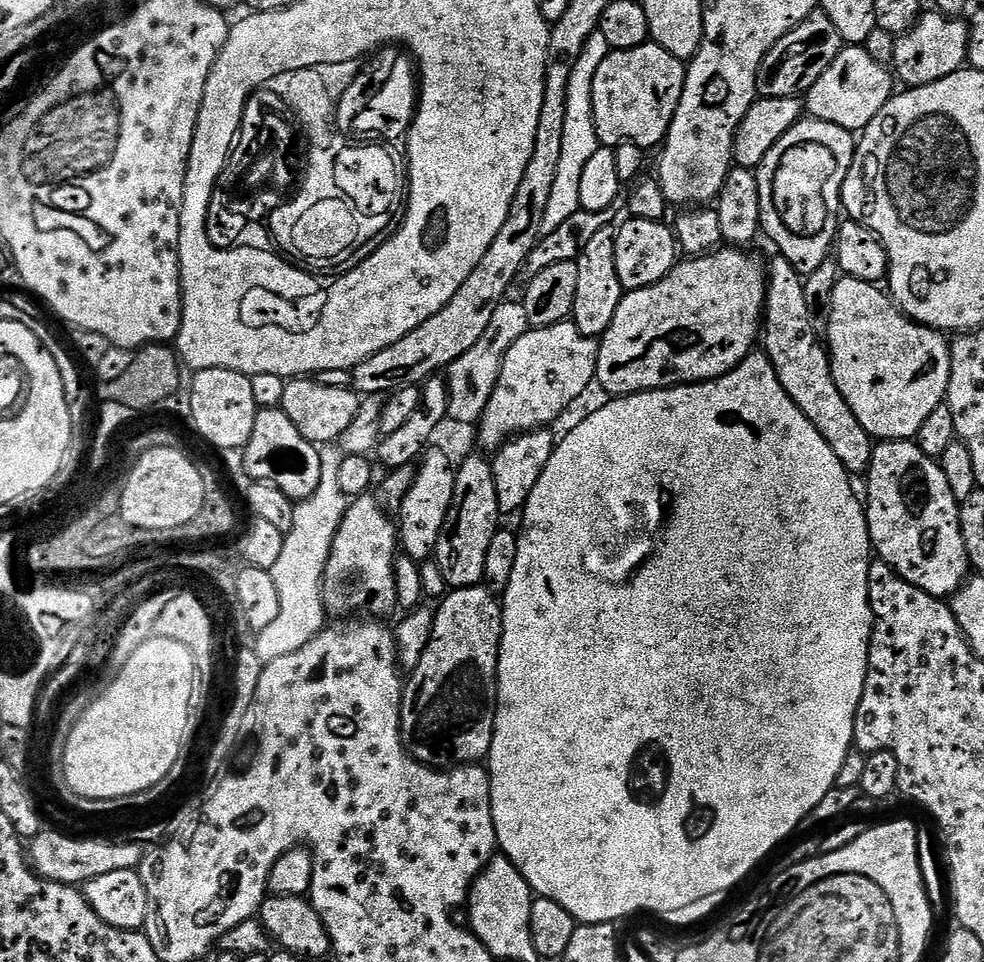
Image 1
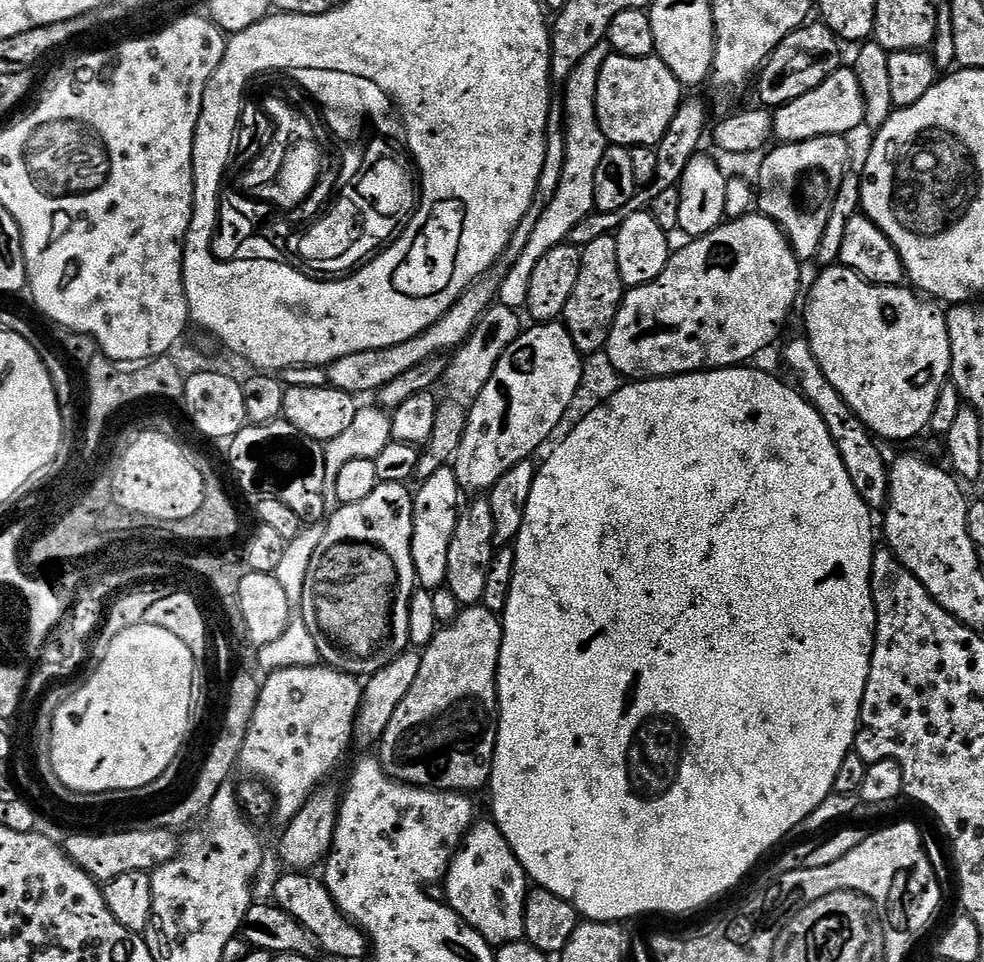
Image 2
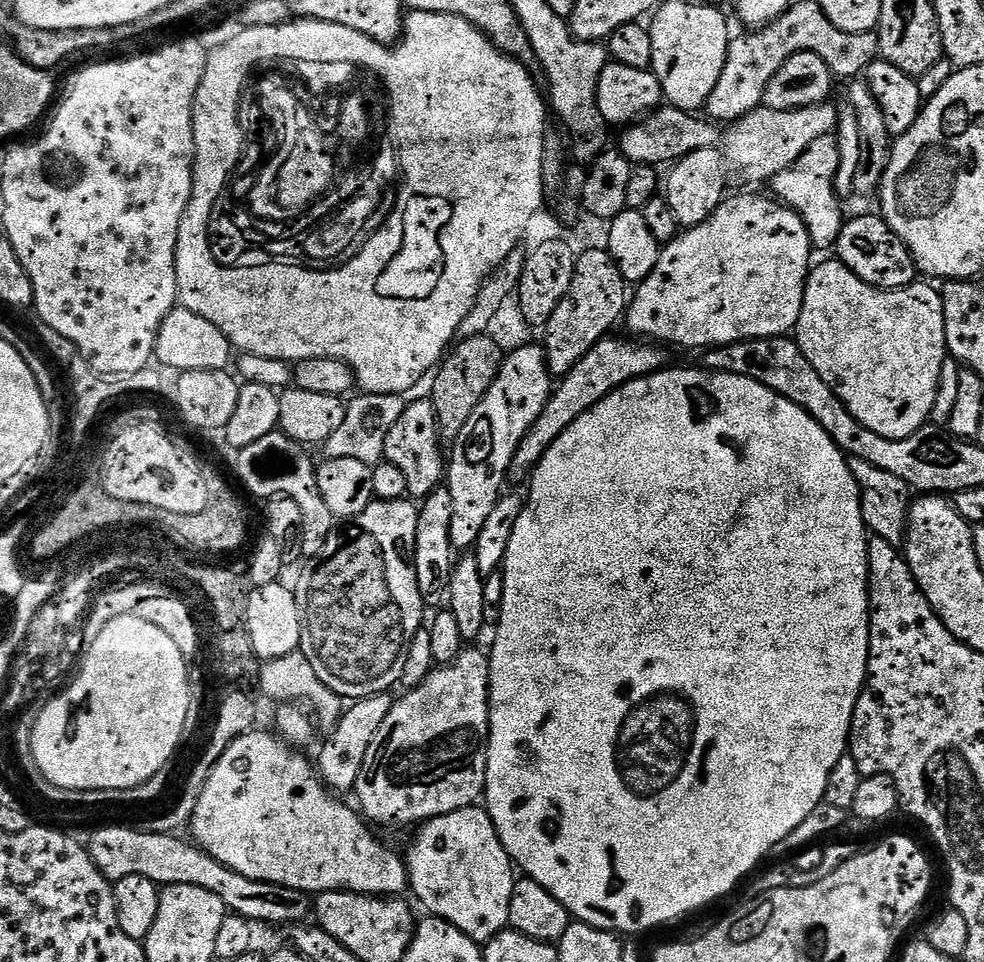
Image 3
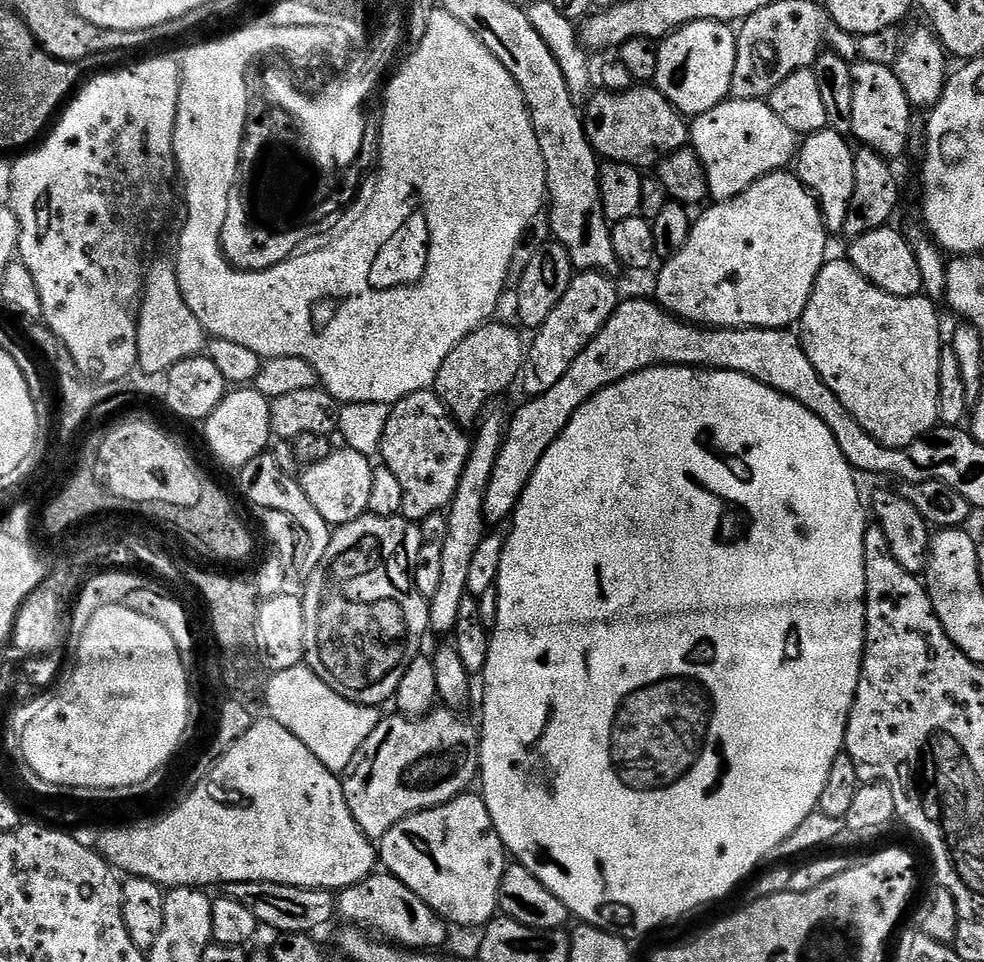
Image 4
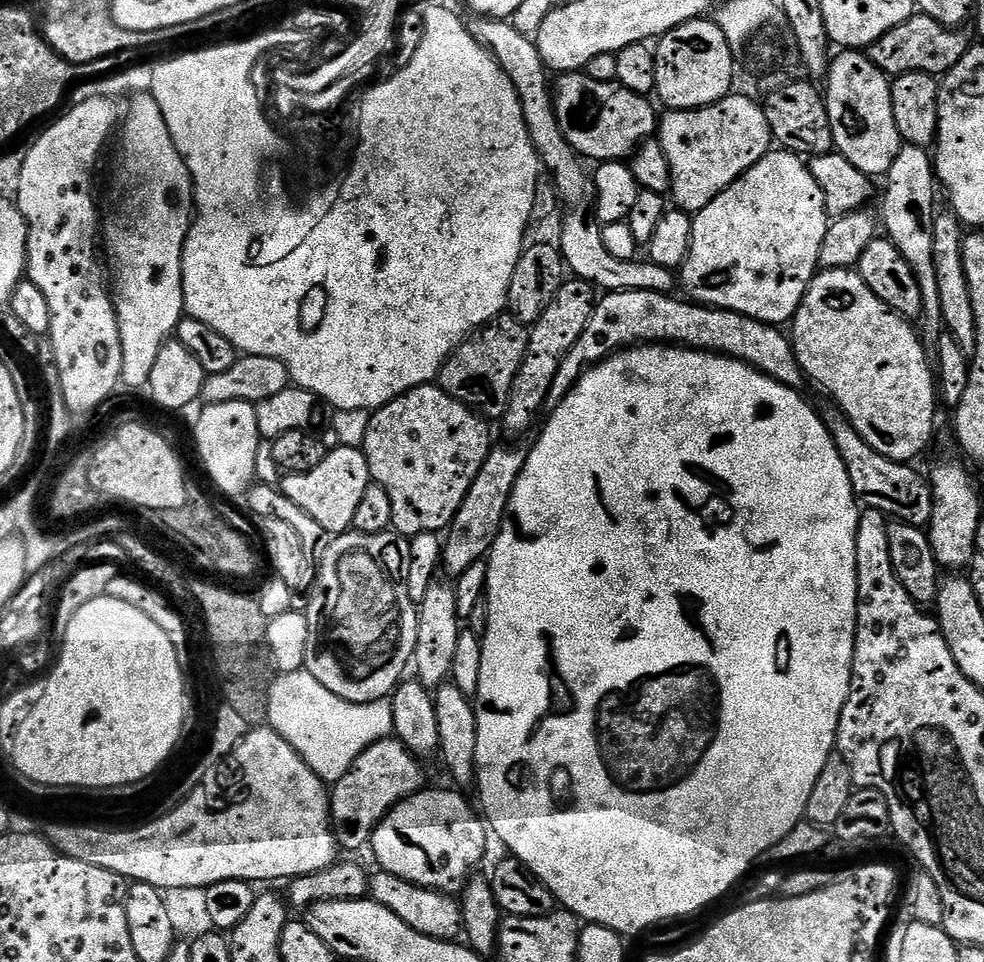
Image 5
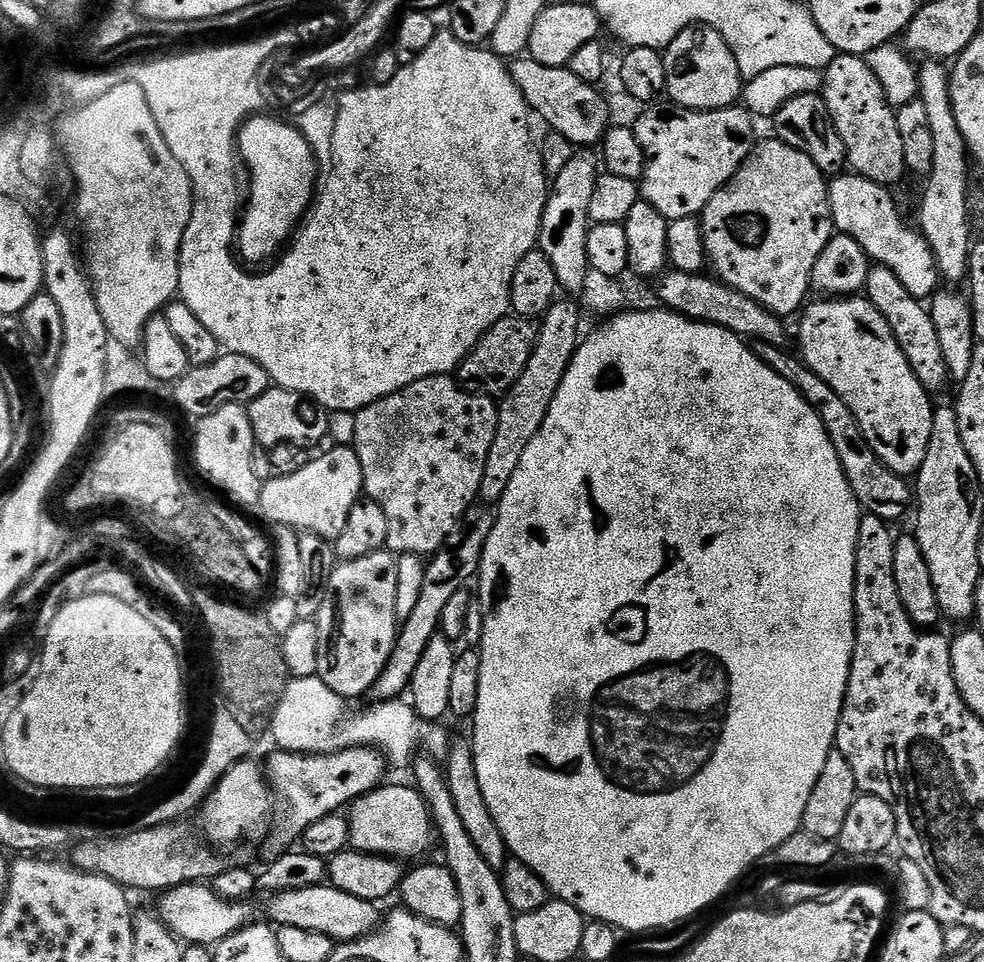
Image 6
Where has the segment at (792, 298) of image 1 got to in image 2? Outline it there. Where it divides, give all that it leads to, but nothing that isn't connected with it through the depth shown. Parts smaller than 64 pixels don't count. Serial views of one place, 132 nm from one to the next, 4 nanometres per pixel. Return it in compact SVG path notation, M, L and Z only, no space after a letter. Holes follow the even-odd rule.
M799 335L784 348L784 364L792 371L791 379L800 395L811 402L814 410L818 410L822 422L826 422L826 430L830 430L830 438L834 438L838 458L842 458L842 466L846 466L846 474L850 474L850 482L854 482L854 490L858 490L858 498L862 498L862 502L866 502L868 508L883 509L888 502L889 461L887 459L884 461L879 448L881 445L874 439L873 433L869 432L867 426L856 417L854 410L846 406L842 394L838 394L838 390L834 390L834 386L826 382L818 366L818 360L814 358L814 350L808 345L807 335Z

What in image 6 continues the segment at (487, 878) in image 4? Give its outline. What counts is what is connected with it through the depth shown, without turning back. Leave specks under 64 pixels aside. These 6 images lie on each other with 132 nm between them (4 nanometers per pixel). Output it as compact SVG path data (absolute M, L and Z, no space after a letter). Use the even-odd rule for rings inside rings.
M385 783L370 794L353 800L346 816L348 839L355 851L379 854L397 861L419 861L434 844L434 825L428 813L428 804L415 787L404 784Z

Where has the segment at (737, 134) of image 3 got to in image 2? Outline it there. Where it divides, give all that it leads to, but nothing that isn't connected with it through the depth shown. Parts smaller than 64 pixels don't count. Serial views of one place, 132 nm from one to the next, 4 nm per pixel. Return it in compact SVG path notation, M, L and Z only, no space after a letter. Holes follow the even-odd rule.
M842 66L822 86L814 86L810 94L802 94L802 98L794 98L794 102L784 104L775 109L772 117L772 130L780 144L806 142L810 138L823 136L847 137L856 127L864 124L864 95L855 71L851 67Z

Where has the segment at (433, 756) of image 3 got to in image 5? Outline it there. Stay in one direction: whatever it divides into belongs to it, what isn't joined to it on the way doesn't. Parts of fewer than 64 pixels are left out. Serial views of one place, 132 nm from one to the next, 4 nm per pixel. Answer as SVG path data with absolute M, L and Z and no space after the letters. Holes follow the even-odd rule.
M395 738L374 742L350 766L348 773L330 788L332 826L341 849L360 848L369 843L384 815L407 796L425 787L421 761Z

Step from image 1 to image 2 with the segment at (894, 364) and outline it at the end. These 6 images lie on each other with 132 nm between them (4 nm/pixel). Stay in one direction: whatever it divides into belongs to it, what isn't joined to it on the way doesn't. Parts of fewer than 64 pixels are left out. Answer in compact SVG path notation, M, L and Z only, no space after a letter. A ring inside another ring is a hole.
M843 266L825 267L820 273L821 276L813 282L808 292L803 331L826 382L842 394L846 406L850 406L869 432L881 441L914 439L923 428L931 425L938 394L952 370L945 309L939 303L917 294L911 287L881 288Z

